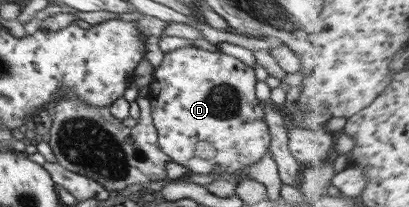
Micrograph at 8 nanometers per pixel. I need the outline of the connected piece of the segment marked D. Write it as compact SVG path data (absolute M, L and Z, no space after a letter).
M189 46L167 52L163 56L161 63L155 69L153 68L152 75L149 89L143 99L147 99L150 104L150 117L156 130L157 144L159 145L159 149L169 157L169 160L187 168L188 174L242 174L242 170L245 170L245 165L259 160L263 156L263 153L267 151L270 138L267 132L267 125L263 121L263 104L255 98L253 90L256 82L253 68L246 66L243 62L237 60L237 58L233 58L233 56L223 54L219 50L217 52L209 52L209 50Z

